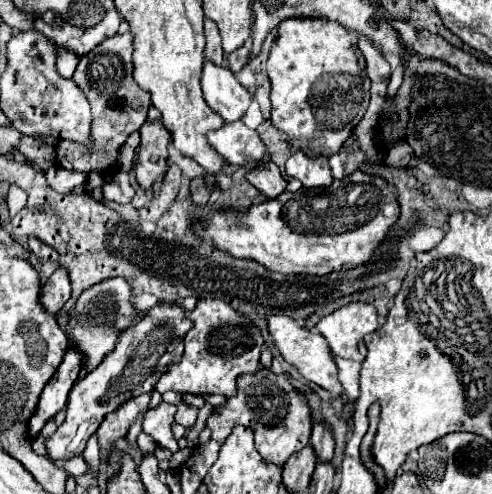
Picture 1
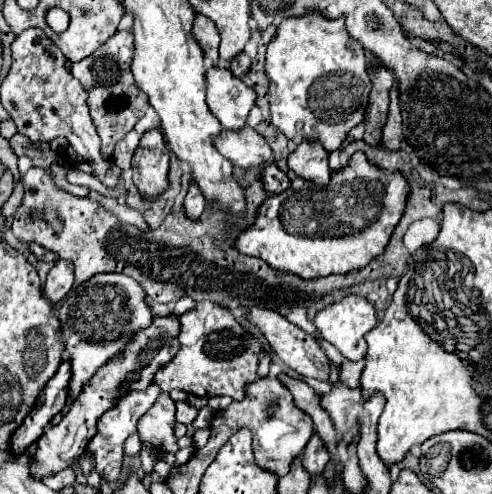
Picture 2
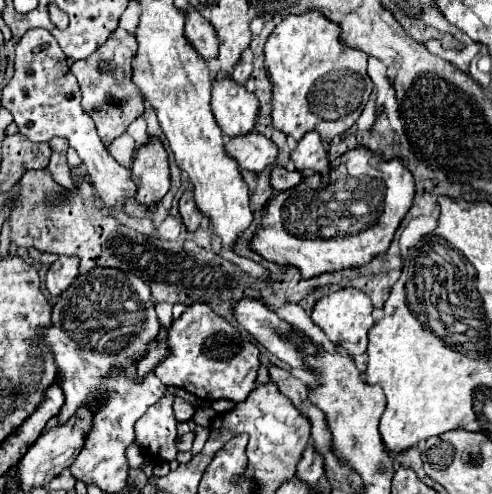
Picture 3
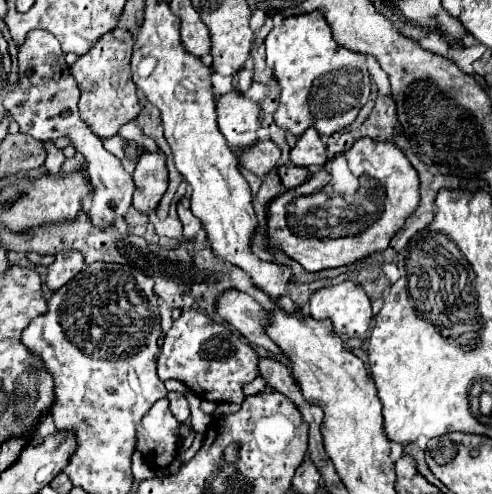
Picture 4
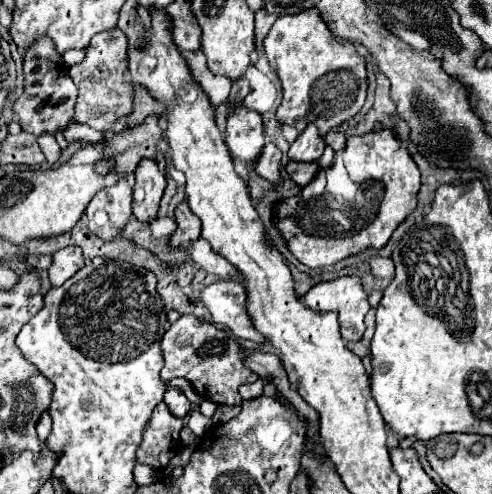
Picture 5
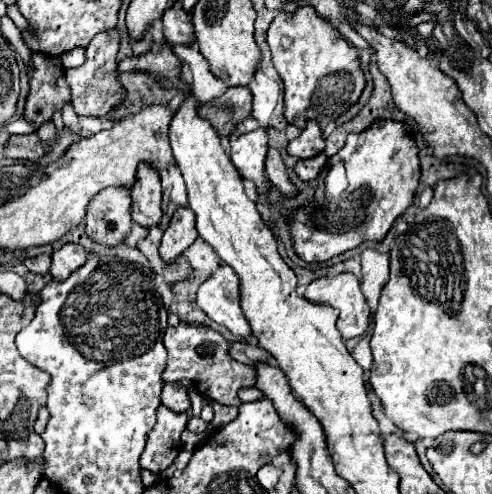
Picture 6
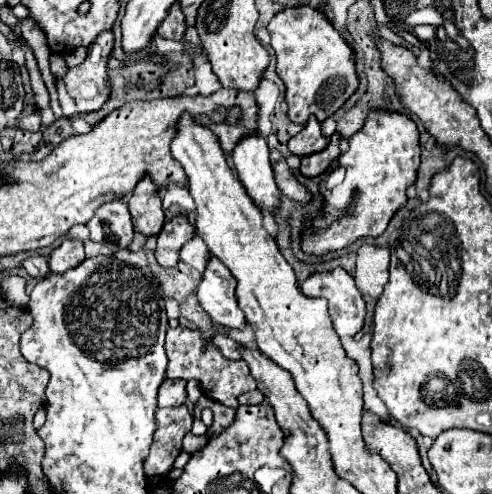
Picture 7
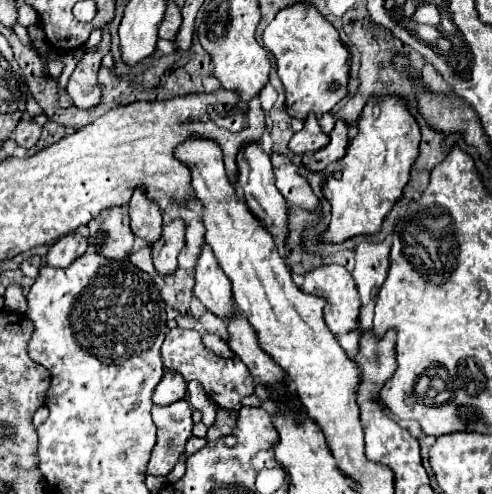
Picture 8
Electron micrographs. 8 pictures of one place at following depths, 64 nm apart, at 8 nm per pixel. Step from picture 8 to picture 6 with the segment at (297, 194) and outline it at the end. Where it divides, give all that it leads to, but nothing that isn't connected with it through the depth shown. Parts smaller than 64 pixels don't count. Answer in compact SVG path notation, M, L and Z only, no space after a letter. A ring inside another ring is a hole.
M270 148L270 150L268 150L268 164L266 164L266 168L268 168L268 176L270 176L272 184L274 184L282 194L286 194L286 196L290 196L290 198L298 194L296 186L292 184L288 172L286 172L284 160L280 158L280 152L278 152L276 148Z

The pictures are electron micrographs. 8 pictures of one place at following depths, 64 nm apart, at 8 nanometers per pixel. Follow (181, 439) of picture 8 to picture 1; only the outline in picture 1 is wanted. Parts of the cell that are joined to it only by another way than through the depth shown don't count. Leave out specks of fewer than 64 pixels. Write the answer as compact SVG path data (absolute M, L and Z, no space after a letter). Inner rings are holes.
M160 402L156 408L150 408L144 414L144 422L142 422L142 430L162 448L168 448L170 452L178 450L178 442L172 436L172 422L174 422L174 414L176 414L176 406L168 404L168 402Z

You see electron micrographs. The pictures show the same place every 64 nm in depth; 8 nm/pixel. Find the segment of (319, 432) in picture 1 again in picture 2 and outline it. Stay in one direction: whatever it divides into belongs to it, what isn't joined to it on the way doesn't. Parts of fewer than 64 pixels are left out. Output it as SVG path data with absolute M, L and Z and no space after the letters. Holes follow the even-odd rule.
M314 434L302 452L304 470L310 472L310 476L320 476L324 472L324 466L328 464L328 460L330 460L330 456L328 456L322 440Z

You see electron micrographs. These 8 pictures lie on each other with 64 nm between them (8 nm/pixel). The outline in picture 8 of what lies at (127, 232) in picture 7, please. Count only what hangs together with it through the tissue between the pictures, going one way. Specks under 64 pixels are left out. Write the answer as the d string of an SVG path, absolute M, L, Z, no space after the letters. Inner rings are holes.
M124 206L100 212L94 220L88 222L88 228L88 244L96 254L110 260L126 260L130 256L134 234L130 230L128 210Z

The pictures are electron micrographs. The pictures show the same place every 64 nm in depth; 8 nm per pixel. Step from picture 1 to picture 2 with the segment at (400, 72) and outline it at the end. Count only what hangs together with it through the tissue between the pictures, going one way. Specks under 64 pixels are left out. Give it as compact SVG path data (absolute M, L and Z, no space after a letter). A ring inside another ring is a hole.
M395 78L389 92L387 122L383 128L382 141L390 150L400 150L403 143L402 117L399 104L398 80Z

